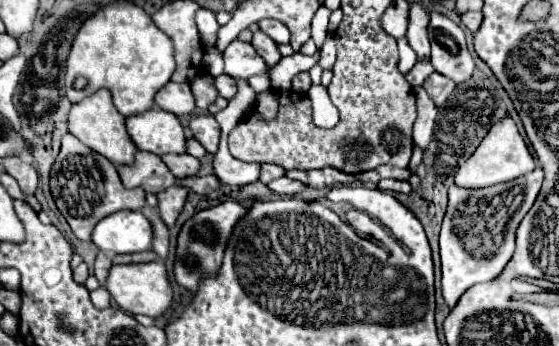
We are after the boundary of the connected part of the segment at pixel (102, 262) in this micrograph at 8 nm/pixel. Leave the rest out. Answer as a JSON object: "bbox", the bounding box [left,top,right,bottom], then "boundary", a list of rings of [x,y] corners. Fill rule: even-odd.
{"bbox":[94,253,112,287],"boundary":[[[98,253],[96,257],[96,265],[94,265],[94,277],[98,279],[98,283],[104,287],[106,279],[108,279],[108,271],[110,271],[112,263],[110,263],[110,255],[106,253]]]}

